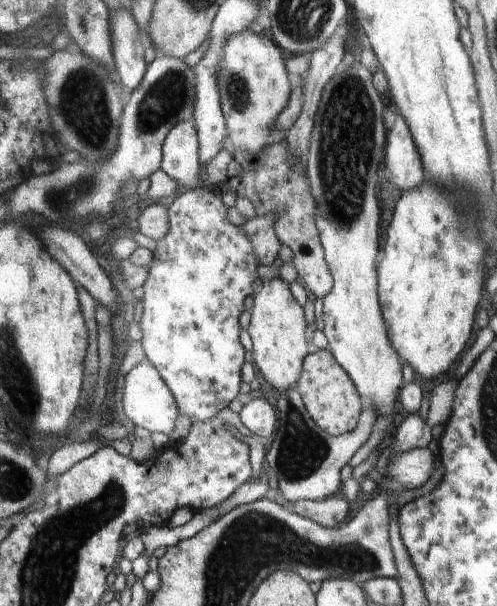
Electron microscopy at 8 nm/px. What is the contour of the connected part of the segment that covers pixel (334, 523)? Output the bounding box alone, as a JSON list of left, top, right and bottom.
[287,495,350,528]

